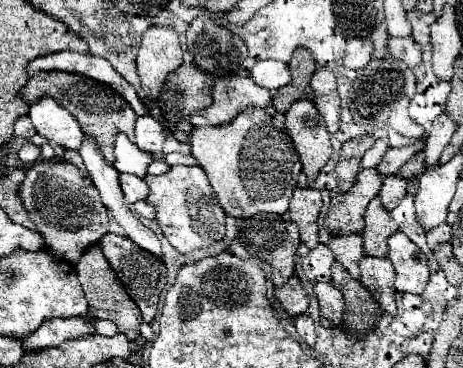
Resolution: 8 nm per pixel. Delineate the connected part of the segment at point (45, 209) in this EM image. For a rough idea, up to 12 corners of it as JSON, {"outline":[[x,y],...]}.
{"outline":[[68,161],[18,195],[56,263],[108,233],[98,189]]}

